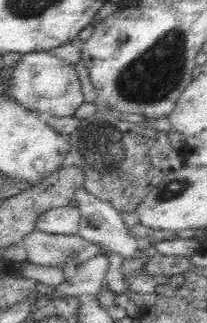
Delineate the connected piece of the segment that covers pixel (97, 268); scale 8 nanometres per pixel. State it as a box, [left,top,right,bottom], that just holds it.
[53,254,109,297]

